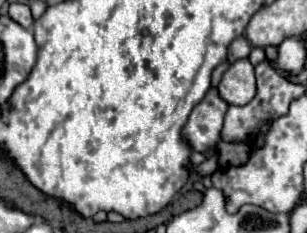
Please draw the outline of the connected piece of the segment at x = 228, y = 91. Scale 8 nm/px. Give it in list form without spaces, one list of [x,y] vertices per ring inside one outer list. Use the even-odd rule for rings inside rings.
[[[240,59],[232,63],[226,73],[222,75],[222,81],[218,85],[220,97],[228,105],[246,105],[256,95],[256,77],[254,77],[254,65],[248,59]]]

